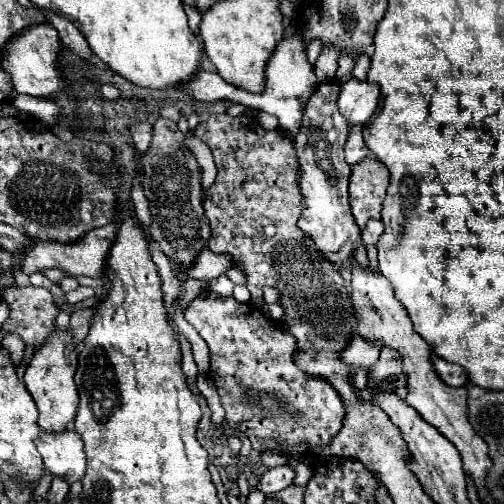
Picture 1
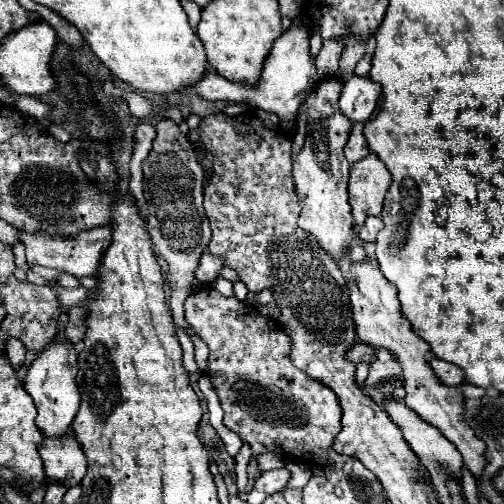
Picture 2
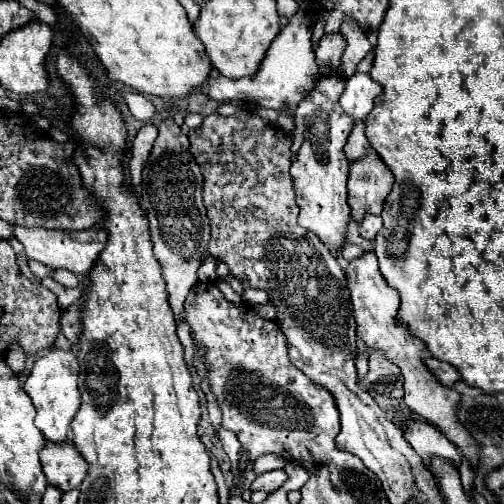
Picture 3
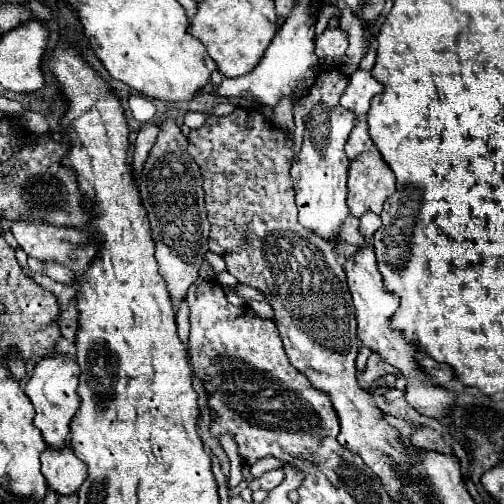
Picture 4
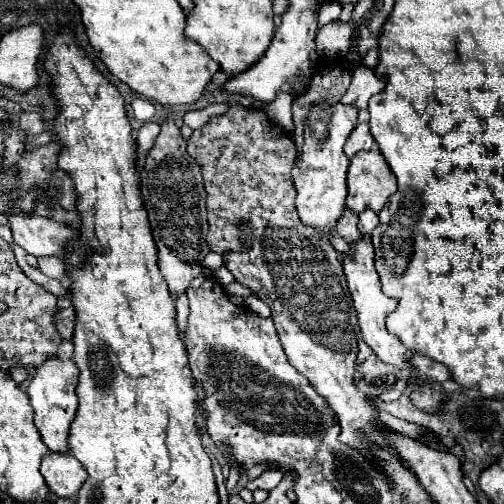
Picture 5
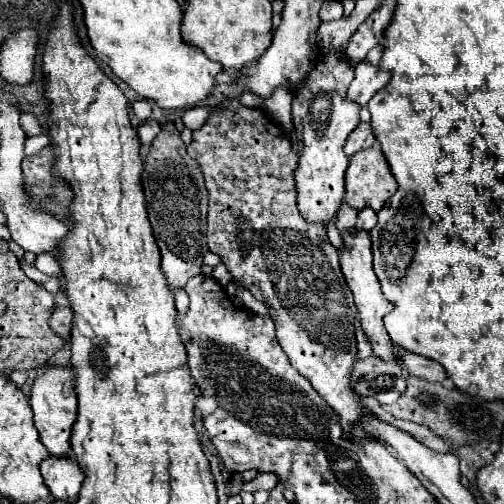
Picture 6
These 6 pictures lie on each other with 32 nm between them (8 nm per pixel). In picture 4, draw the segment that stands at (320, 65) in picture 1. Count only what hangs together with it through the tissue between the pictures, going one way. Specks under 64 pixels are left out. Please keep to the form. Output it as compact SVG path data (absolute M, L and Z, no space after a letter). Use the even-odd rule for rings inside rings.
M326 28L316 38L316 54L320 58L320 64L324 70L338 68L342 56L348 48L348 32L340 28Z

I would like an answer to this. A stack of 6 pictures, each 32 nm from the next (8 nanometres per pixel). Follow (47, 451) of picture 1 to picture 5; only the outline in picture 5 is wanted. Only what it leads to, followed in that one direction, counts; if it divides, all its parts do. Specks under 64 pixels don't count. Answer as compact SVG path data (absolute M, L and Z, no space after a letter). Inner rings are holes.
M48 454L42 458L40 472L58 498L74 498L86 480L86 470L72 454Z

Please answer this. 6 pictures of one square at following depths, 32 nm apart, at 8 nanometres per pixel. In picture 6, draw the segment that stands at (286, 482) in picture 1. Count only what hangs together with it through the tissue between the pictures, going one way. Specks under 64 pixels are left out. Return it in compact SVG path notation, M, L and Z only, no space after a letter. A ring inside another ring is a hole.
M258 474L254 480L242 484L244 492L256 492L256 490L272 490L276 486L276 476L274 474Z

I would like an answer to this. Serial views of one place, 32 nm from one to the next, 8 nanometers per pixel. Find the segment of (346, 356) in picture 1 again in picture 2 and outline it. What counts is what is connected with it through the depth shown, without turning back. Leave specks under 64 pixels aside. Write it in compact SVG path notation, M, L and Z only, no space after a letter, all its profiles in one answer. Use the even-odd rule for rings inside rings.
M356 342L356 346L348 352L348 360L352 360L352 362L362 362L362 360L370 362L372 358L374 358L374 348L370 348L362 342Z

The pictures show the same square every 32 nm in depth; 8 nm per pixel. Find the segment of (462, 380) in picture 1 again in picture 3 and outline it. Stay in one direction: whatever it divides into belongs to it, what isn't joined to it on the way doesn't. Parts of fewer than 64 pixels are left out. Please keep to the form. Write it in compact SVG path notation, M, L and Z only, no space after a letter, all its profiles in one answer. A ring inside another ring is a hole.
M426 356L426 358L424 358L424 364L428 366L428 370L434 374L434 378L436 378L442 386L452 386L452 384L460 378L460 374L456 372L456 368L452 368L452 366L446 364L446 362L438 362L438 360Z

